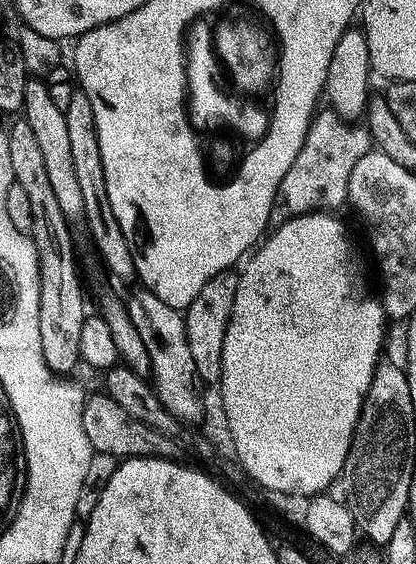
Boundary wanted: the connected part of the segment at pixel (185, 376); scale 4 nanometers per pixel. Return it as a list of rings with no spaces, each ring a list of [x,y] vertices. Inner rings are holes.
[[[145,287],[139,288],[134,298],[129,298],[128,308],[132,323],[136,323],[136,331],[140,331],[140,339],[144,339],[148,347],[154,368],[152,381],[160,403],[164,403],[167,411],[183,426],[200,424],[206,417],[206,401],[202,398],[204,386],[198,378],[196,362],[192,359],[192,347],[188,347],[185,316],[179,310],[168,307],[168,303],[156,299],[156,295]]]

